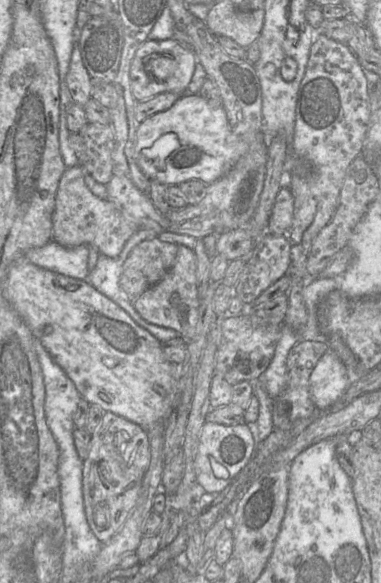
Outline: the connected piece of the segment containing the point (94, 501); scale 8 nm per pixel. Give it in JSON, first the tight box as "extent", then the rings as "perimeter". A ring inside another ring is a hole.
{"extent":[83,412,150,544],"perimeter":[[[105,412],[91,435],[89,454],[83,461],[83,497],[90,529],[103,544],[121,529],[136,507],[150,464],[147,430],[123,417]]]}

